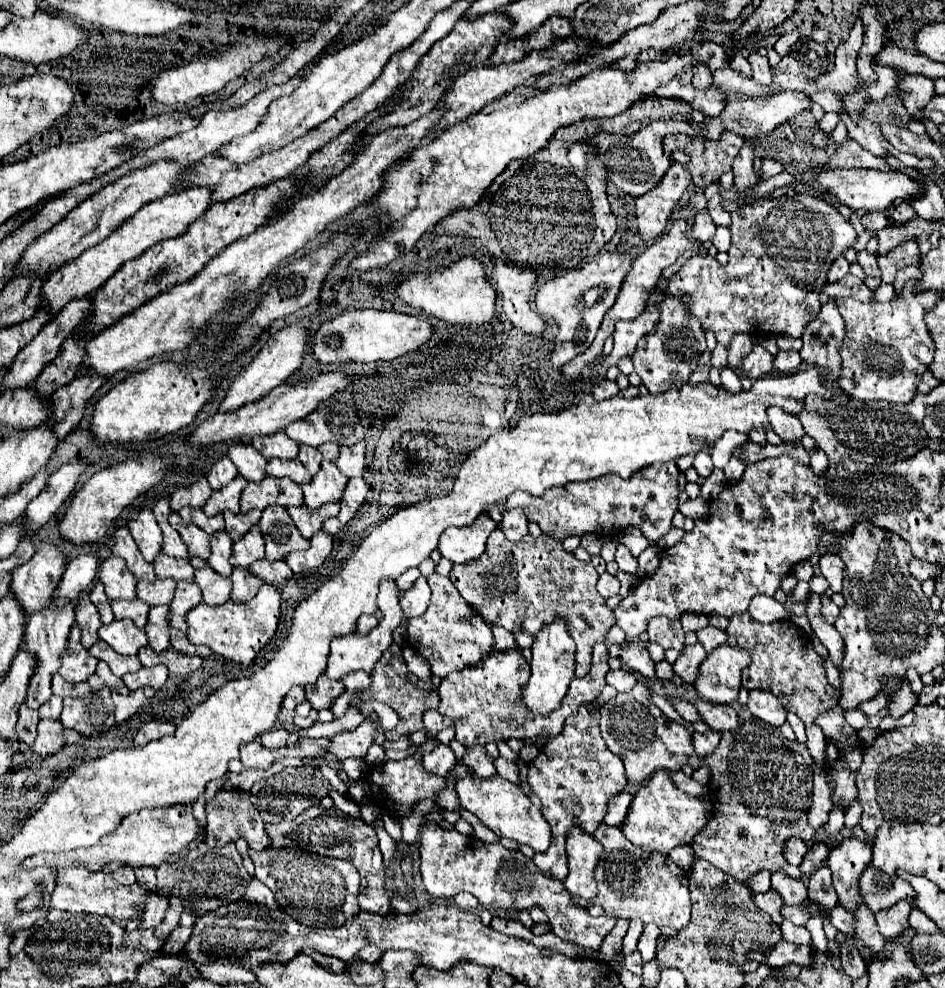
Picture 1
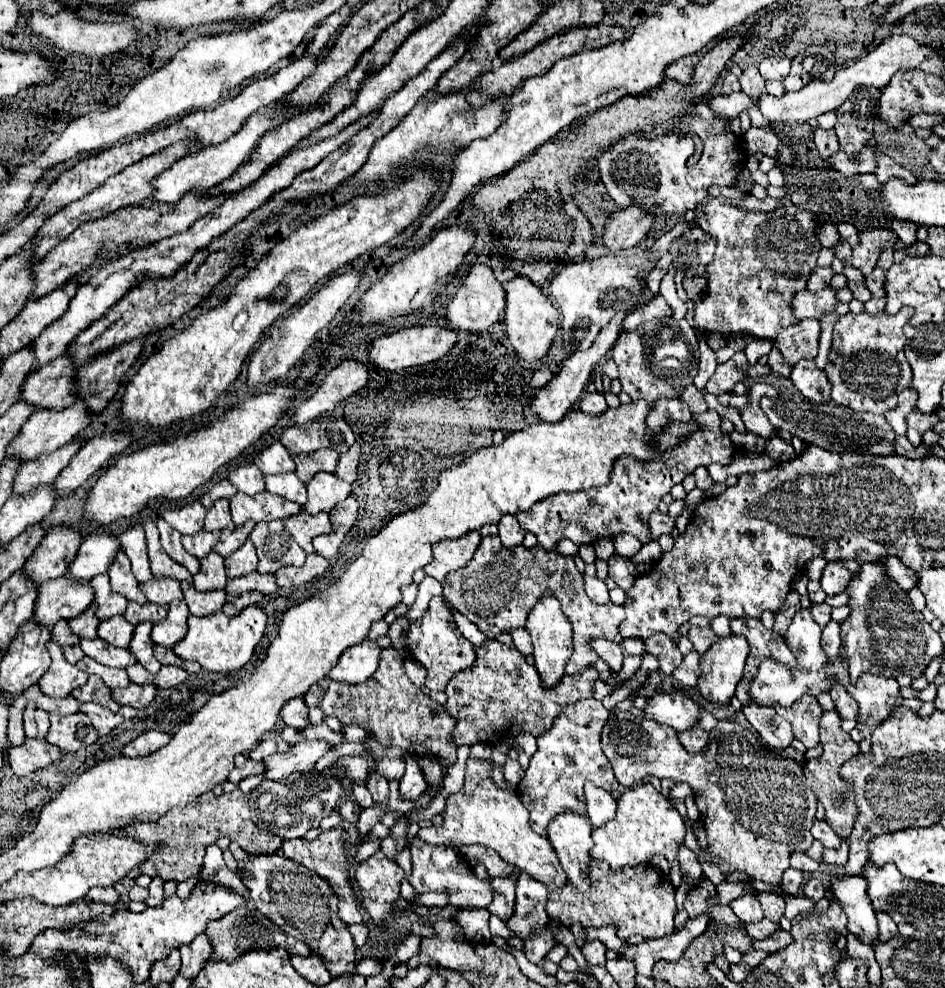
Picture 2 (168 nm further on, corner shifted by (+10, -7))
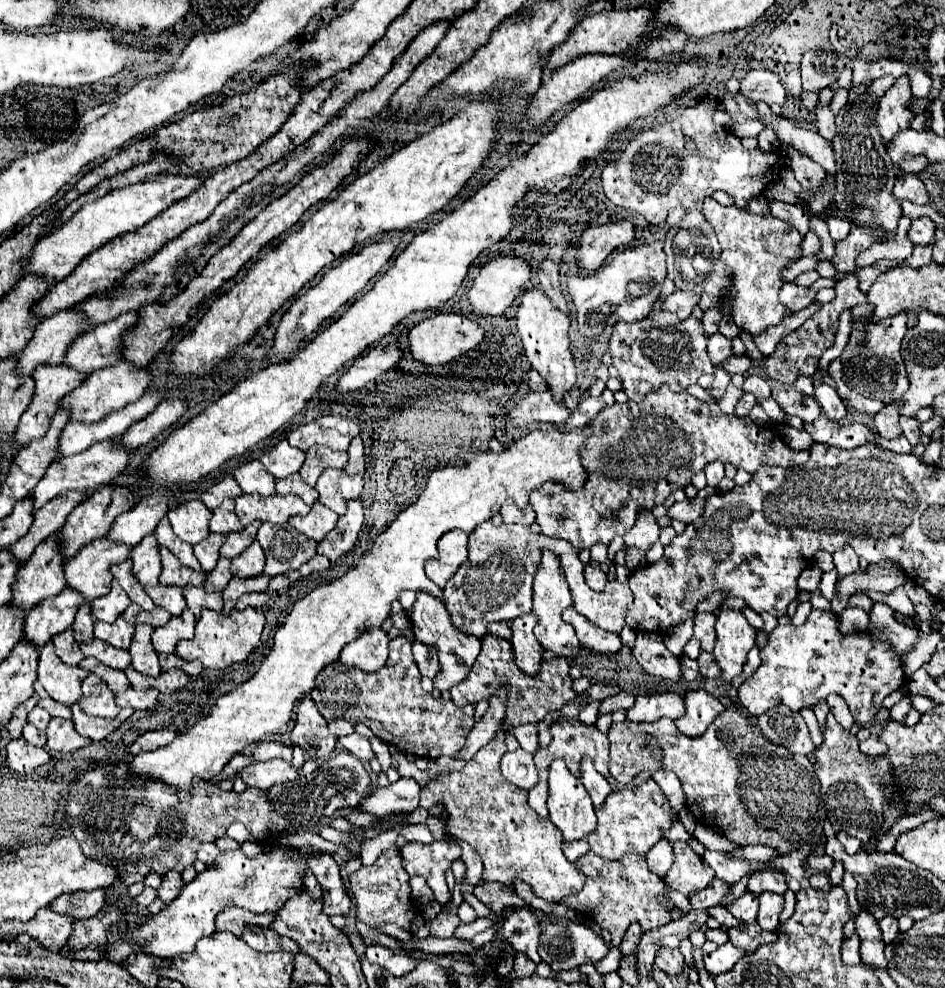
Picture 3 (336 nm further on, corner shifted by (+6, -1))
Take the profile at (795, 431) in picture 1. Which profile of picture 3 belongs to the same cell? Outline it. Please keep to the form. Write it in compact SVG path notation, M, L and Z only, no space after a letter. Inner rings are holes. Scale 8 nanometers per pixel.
M743 394L743 398L739 400L739 404L737 404L737 408L735 408L735 414L741 416L741 418L749 416L751 408L755 406L755 402L757 402L757 398L755 398L753 394Z

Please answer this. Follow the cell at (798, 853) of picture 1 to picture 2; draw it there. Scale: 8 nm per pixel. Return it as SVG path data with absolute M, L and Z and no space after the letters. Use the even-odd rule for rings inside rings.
M795 852L791 856L791 868L797 868L801 872L817 872L819 870L819 862L811 860L807 854L803 852Z

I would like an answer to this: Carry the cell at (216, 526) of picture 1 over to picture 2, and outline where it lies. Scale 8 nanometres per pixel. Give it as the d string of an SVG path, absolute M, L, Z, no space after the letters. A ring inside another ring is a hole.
M197 532L193 536L183 536L183 546L195 558L205 558L219 540L219 532Z

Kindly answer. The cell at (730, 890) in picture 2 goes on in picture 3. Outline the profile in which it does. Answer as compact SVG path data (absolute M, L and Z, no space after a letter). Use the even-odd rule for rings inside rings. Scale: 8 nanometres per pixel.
M715 878L705 890L697 892L697 894L691 894L689 896L689 902L691 902L691 908L695 910L703 910L703 908L711 908L711 906L719 906L723 896L727 896L731 892L731 886L721 882L719 878Z

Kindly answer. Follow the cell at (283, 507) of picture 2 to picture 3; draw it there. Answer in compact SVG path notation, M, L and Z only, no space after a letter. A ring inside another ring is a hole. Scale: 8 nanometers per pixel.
M241 494L235 498L235 514L243 526L249 526L253 520L261 522L287 522L291 516L305 516L311 508L295 494L273 494L273 496L257 496L257 494Z

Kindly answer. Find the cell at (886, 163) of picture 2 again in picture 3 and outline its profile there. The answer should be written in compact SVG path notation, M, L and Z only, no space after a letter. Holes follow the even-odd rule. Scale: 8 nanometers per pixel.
M899 176L895 178L895 186L893 186L893 194L897 198L905 198L905 200L911 200L913 204L929 204L929 194L923 186L923 182L917 178L917 176Z

